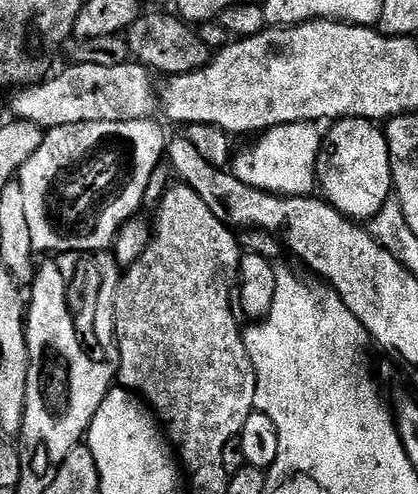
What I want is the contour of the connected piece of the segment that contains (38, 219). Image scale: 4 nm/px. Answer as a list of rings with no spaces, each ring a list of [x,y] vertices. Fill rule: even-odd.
[[[82,122],[47,129],[42,145],[20,168],[16,176],[16,182],[22,186],[22,194],[25,195],[26,216],[27,220],[31,222],[31,246],[35,253],[50,252],[46,254],[54,254],[52,252],[56,250],[66,250],[69,248],[71,241],[67,237],[62,236],[61,231],[55,226],[55,223],[53,226],[48,218],[48,198],[51,199],[52,196],[52,190],[50,188],[52,177],[61,165],[68,164],[69,160],[72,160],[73,157],[80,156],[82,152],[92,150],[92,144],[96,144],[96,140],[100,140],[100,136],[108,136],[108,132],[112,132],[112,128],[116,128],[116,122]]]

